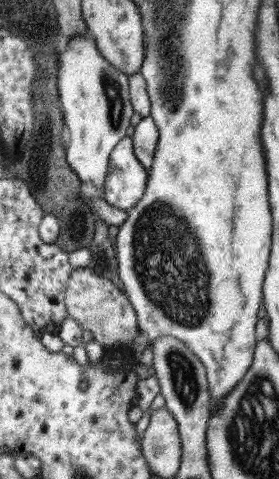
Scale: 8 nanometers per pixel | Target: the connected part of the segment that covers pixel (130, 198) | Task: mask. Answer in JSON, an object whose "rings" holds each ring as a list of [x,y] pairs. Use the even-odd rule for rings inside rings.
{"rings":[[[133,137],[122,139],[113,150],[103,196],[116,208],[133,209],[145,195],[148,169],[135,152]]]}

